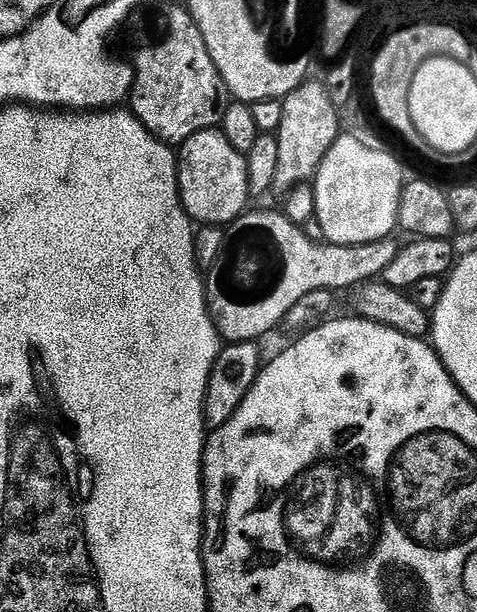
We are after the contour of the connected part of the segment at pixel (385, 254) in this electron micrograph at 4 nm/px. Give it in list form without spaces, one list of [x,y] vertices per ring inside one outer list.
[[[253,210],[245,211],[243,216],[233,220],[231,224],[227,225],[224,234],[224,245],[218,254],[216,261],[207,269],[206,272],[206,291],[208,294],[208,311],[212,313],[212,321],[216,323],[216,331],[220,333],[221,337],[228,342],[256,342],[264,336],[267,332],[272,332],[276,327],[283,325],[288,319],[288,312],[296,302],[306,298],[308,294],[315,291],[326,291],[328,289],[338,290],[338,288],[345,288],[351,290],[359,285],[375,281],[377,278],[383,277],[386,266],[390,266],[390,262],[394,262],[396,255],[400,253],[401,245],[395,244],[395,239],[389,238],[387,240],[375,240],[369,244],[330,244],[327,242],[315,242],[307,237],[300,226],[289,222],[288,217],[284,215],[283,211],[276,210],[276,212],[252,212]]]

